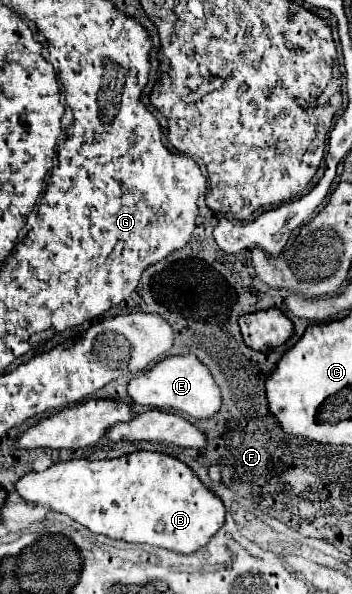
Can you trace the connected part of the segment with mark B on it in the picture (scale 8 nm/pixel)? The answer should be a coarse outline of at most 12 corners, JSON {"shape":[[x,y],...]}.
{"shape":[[180,459],[60,461],[16,483],[110,539],[202,549],[224,505]]}

